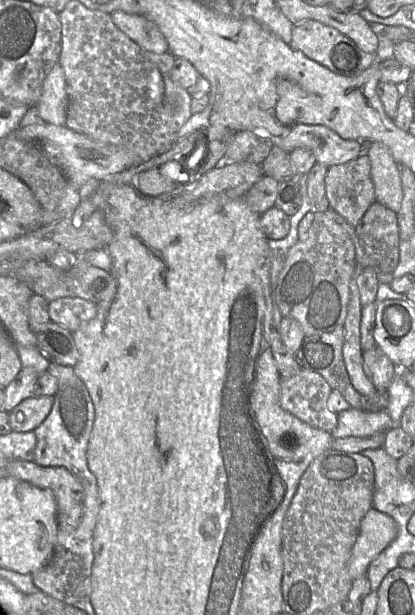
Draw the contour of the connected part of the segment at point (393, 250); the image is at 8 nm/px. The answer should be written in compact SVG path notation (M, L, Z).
M374 202L356 227L363 250L376 272L392 273L399 263L397 213Z

